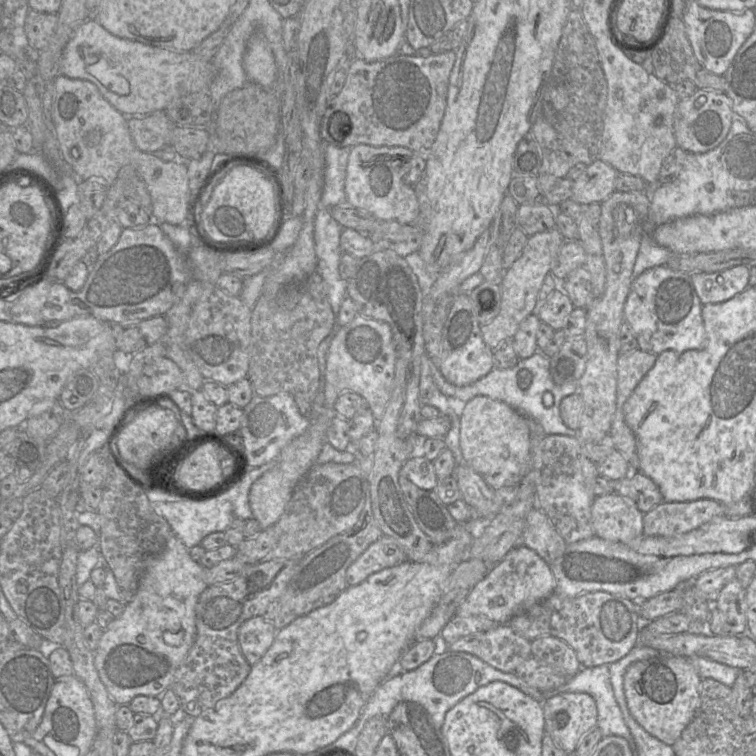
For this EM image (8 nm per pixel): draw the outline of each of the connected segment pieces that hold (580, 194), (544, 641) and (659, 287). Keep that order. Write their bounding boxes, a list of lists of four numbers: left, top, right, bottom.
[[573,159,619,205],[531,636,582,677],[624,265,706,355]]

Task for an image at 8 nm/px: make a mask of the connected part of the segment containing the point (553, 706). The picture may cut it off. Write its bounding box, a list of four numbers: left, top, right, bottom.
[542,693,597,754]

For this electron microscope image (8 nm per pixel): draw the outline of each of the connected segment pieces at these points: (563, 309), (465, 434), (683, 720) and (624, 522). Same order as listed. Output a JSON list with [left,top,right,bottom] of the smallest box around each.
[[535,288,573,331],[460,396,530,490],[624,654,701,746],[591,493,644,544]]

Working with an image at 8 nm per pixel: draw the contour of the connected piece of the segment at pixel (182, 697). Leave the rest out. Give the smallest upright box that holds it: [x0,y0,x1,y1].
[168,560,299,717]

